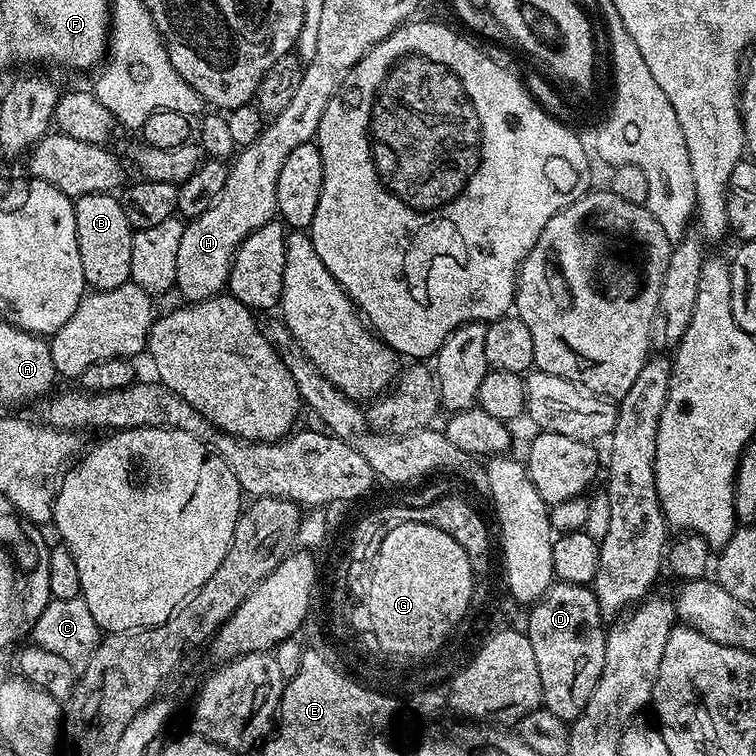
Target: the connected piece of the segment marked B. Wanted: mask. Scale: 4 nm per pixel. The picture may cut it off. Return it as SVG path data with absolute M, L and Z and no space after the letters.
M107 192L86 194L75 197L76 209L74 210L74 226L78 234L78 254L82 254L82 274L84 283L91 291L105 292L118 290L118 286L129 283L132 278L130 270L130 254L132 253L132 237L134 229L126 218L126 210L121 206L115 195Z

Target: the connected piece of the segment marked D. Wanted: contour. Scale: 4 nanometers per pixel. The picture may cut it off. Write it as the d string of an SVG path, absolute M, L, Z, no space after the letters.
M563 582L553 583L552 587L531 605L528 616L528 628L526 627L526 635L530 638L530 647L534 649L534 659L538 661L538 678L542 678L542 704L543 707L550 710L550 714L558 714L558 718L569 722L578 718L578 714L582 714L582 710L586 710L586 702L590 702L590 694L594 694L594 686L598 686L598 678L602 678L602 666L606 662L606 617L600 613L598 606L598 598L595 591L586 584L565 584Z

